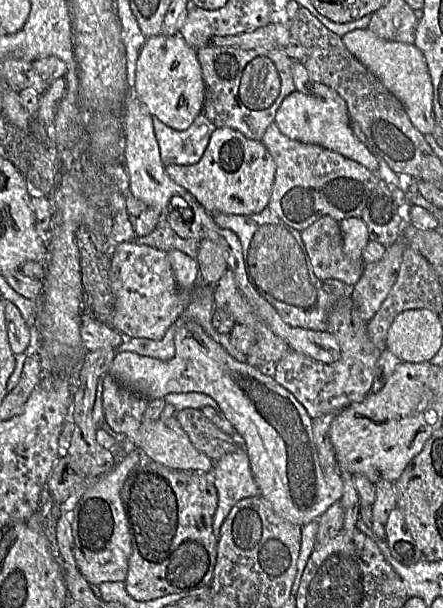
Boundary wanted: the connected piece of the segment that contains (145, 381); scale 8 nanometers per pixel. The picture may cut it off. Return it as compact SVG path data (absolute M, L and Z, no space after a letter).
M187 321L178 328L175 349L175 356L169 361L115 350L111 375L148 400L164 398L170 393L187 392L199 392L213 398L239 435L260 496L270 503L278 516L303 527L318 520L333 503L341 500L343 483L338 470L322 468L314 440L312 418L292 393L273 377L261 373L258 367L236 360L195 321Z

